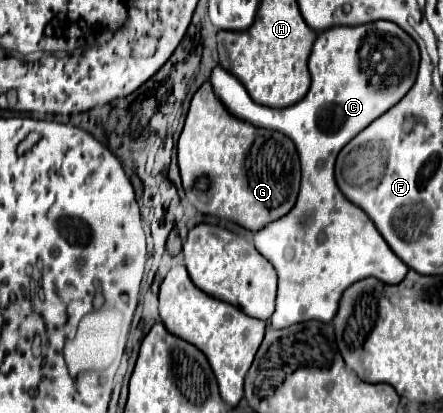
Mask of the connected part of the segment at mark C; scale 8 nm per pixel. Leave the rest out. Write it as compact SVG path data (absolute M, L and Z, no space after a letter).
M373 21L373 23L359 25L359 27L331 27L327 31L321 31L317 35L317 41L315 41L311 57L308 59L311 89L299 103L285 107L285 109L273 109L273 107L265 107L265 105L251 101L247 89L243 89L239 79L235 79L223 67L213 69L211 83L225 107L235 117L249 121L255 127L285 133L297 145L297 151L301 157L303 177L301 177L301 191L299 191L295 207L285 217L271 221L267 227L263 227L255 233L257 251L267 261L273 263L273 267L279 275L277 307L269 319L271 327L285 329L295 323L303 323L303 321L311 321L311 319L329 323L337 313L337 305L339 305L343 291L349 285L353 285L355 281L361 281L365 277L379 277L379 281L383 281L383 283L399 283L407 275L409 267L391 251L387 241L377 231L375 223L365 215L363 209L353 205L339 191L335 177L333 177L333 165L337 159L337 153L357 133L361 133L369 123L373 123L377 117L381 117L385 111L389 111L395 103L399 103L399 99L413 87L415 77L417 77L417 67L419 67L417 43L395 23Z

